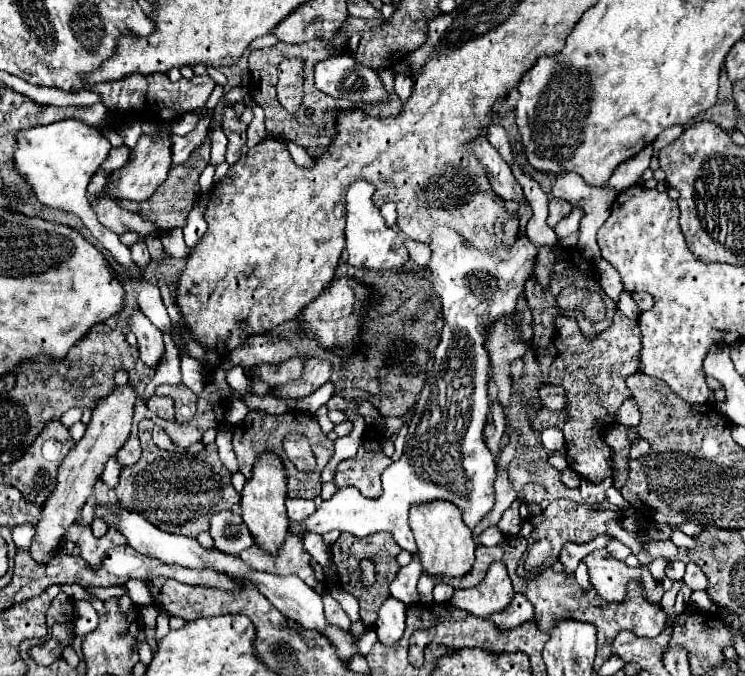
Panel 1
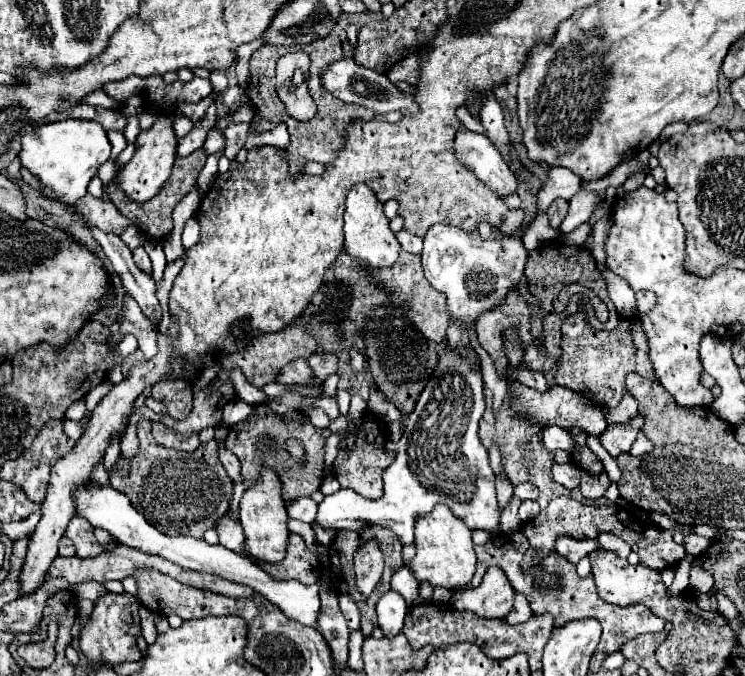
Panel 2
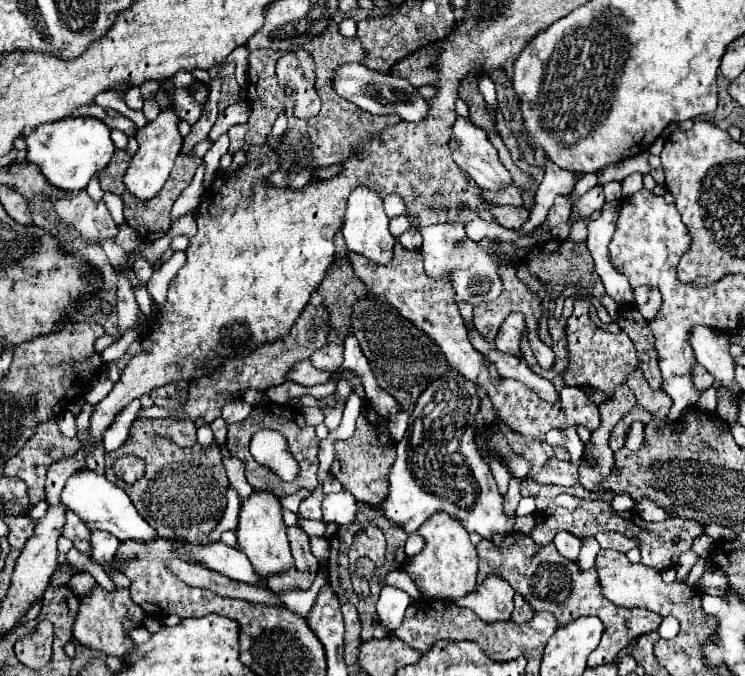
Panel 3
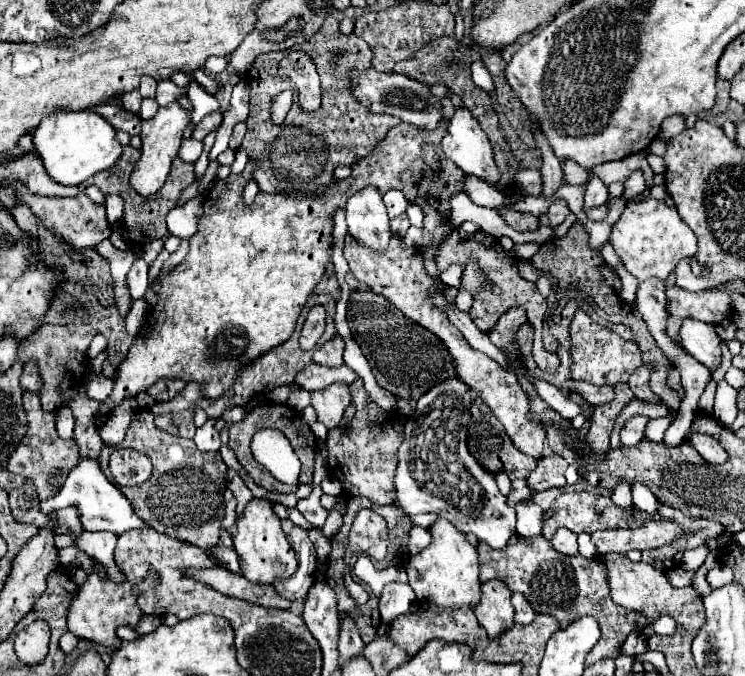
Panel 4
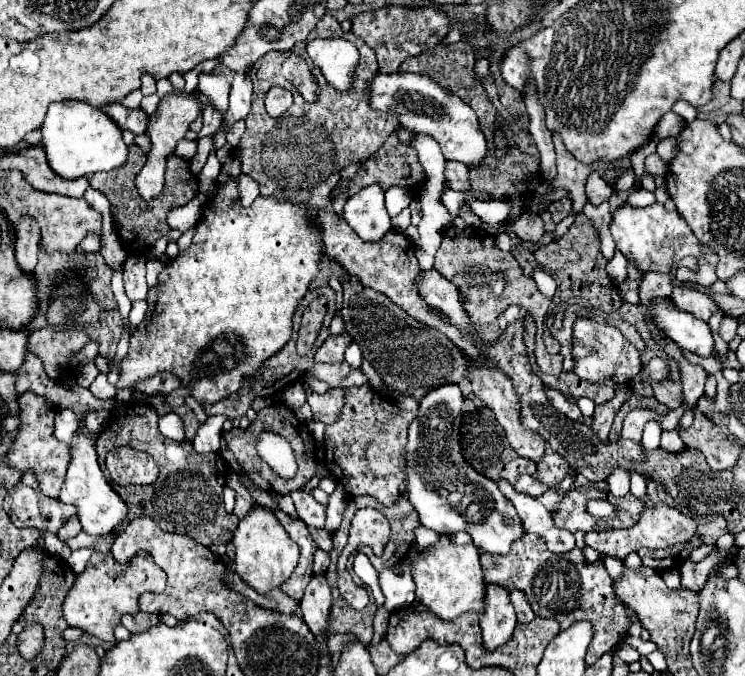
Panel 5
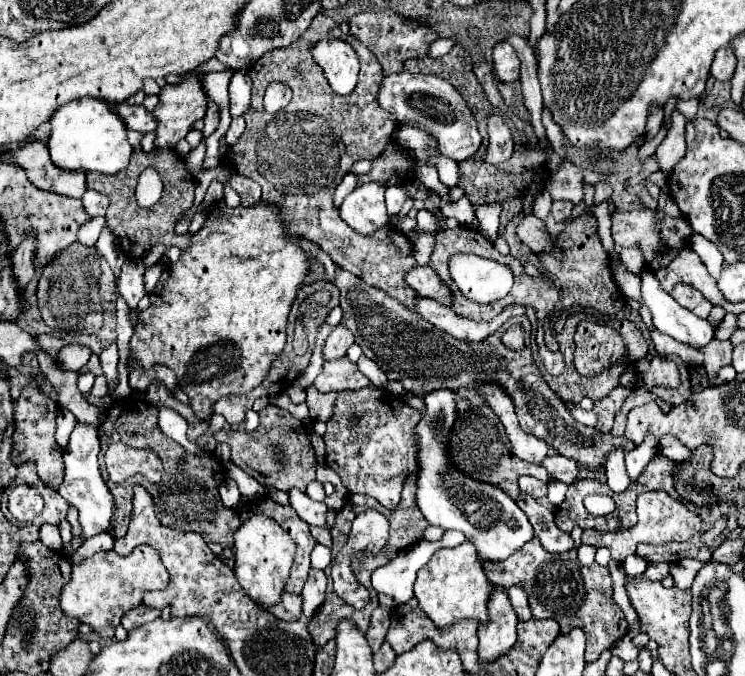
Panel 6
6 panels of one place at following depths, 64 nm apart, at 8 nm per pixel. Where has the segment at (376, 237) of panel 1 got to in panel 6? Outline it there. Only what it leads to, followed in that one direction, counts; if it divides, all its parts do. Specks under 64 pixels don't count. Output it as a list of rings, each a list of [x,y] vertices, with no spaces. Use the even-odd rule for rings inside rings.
[[[370,182],[358,186],[340,206],[340,218],[358,234],[370,236],[390,224],[384,204],[384,186]]]

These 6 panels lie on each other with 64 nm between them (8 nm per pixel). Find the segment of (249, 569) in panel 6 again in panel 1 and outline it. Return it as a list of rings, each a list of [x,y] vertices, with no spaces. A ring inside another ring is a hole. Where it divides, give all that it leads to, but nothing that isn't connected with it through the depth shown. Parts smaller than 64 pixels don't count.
[[[262,452],[254,466],[252,466],[252,478],[246,482],[242,490],[242,518],[246,526],[250,526],[250,532],[254,534],[254,540],[262,550],[276,554],[278,546],[284,542],[288,536],[288,526],[290,520],[286,516],[286,498],[288,498],[288,480],[286,480],[286,470],[282,466],[282,460],[276,454]]]

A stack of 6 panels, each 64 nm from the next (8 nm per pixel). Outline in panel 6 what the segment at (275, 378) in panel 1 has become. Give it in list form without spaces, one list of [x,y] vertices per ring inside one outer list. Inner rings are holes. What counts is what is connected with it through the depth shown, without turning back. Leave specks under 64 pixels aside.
[[[348,358],[324,362],[322,372],[314,380],[318,392],[340,392],[340,390],[362,390],[370,386],[370,380],[352,364]]]

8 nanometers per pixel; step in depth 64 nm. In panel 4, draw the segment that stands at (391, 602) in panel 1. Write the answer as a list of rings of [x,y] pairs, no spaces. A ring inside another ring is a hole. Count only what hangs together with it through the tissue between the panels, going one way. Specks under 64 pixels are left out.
[[[400,582],[386,584],[378,600],[378,610],[382,620],[386,624],[392,624],[398,616],[402,616],[410,608],[414,598],[416,594],[408,584],[400,584]]]

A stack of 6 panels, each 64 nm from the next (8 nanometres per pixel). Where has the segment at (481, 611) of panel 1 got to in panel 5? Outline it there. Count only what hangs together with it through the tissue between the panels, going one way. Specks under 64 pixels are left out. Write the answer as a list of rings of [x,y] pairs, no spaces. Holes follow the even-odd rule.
[[[488,584],[484,596],[484,610],[478,616],[484,646],[488,650],[494,650],[502,646],[502,642],[510,640],[510,634],[516,626],[516,612],[510,604],[510,594],[506,588],[498,584]]]

